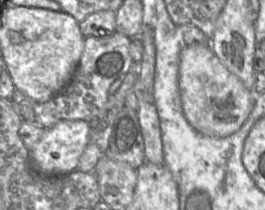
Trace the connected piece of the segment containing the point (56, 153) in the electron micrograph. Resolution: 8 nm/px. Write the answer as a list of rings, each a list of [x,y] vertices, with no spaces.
[[[81,120],[58,122],[46,129],[43,137],[32,148],[28,148],[32,168],[44,176],[61,176],[75,171],[88,139],[89,123]]]

